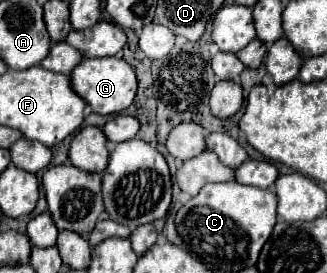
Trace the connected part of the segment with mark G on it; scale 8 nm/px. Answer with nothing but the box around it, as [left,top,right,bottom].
[71,57,137,115]

